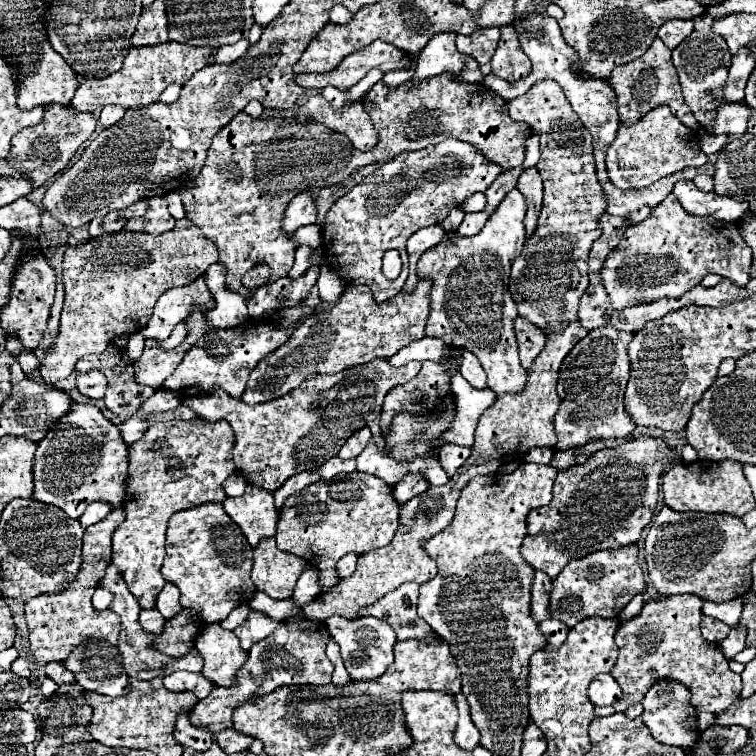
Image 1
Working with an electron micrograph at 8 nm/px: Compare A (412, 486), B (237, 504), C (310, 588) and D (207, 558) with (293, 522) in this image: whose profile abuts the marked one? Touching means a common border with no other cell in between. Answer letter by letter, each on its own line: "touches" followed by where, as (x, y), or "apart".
A: touches (394, 497)
B: touches (276, 523)
C: touches (318, 575)
D: apart

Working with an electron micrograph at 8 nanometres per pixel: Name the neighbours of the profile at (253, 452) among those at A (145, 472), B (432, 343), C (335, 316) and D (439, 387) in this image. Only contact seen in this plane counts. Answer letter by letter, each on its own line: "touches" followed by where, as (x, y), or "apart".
A: touches (233, 436)
B: touches (403, 364)
C: touches (298, 385)
D: touches (396, 385)

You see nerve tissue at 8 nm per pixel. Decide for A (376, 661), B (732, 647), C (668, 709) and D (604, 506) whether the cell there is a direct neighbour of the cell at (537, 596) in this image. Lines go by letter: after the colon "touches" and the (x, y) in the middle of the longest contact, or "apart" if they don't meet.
A: apart
B: apart
C: apart
D: touches (544, 573)

